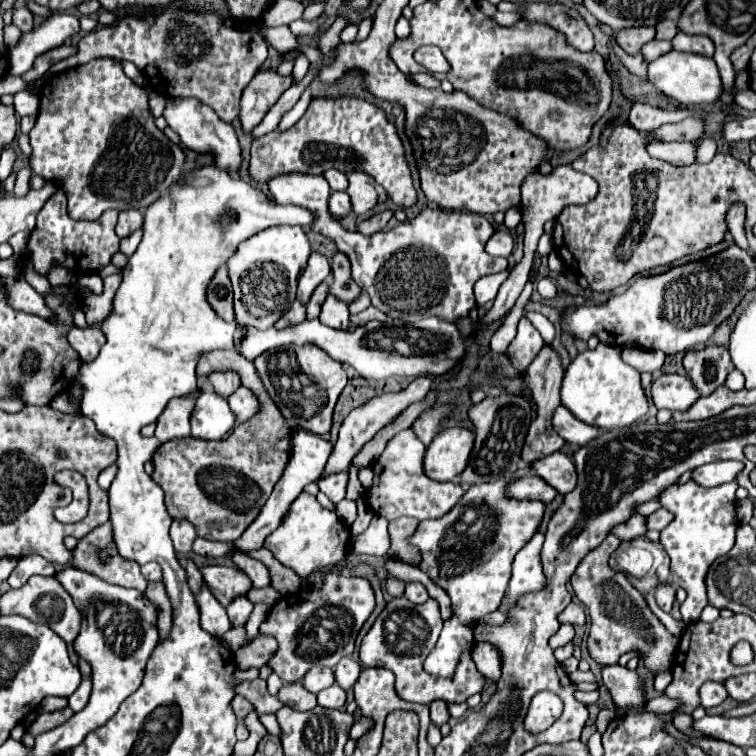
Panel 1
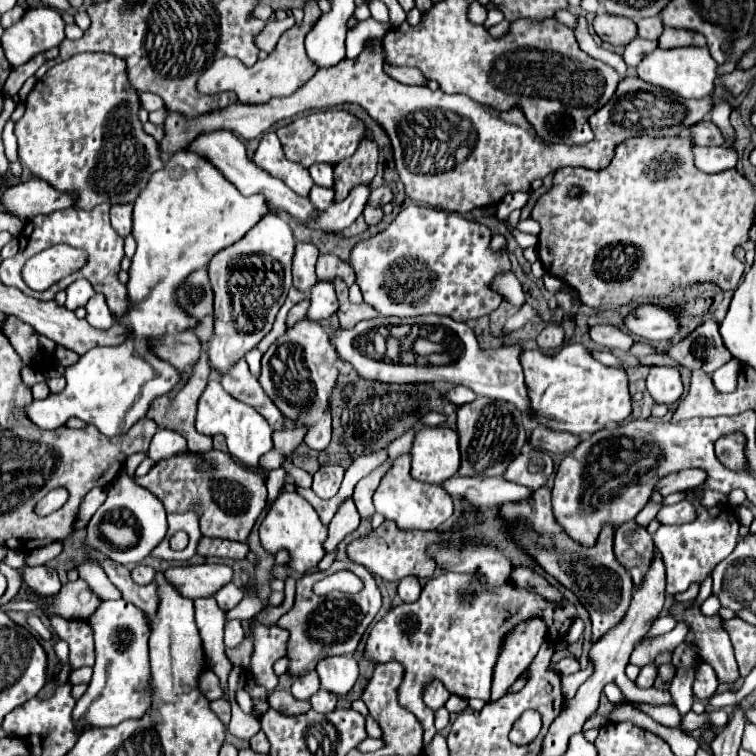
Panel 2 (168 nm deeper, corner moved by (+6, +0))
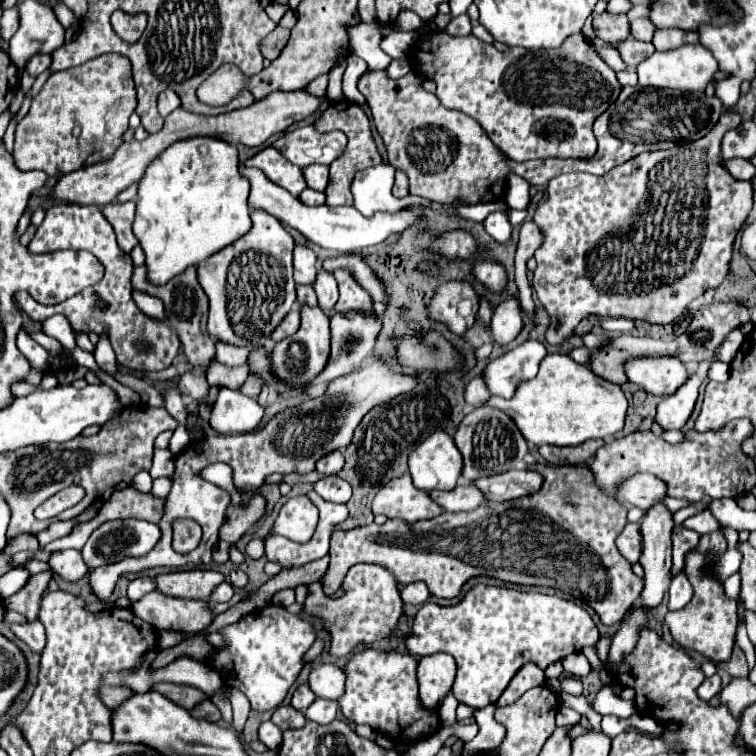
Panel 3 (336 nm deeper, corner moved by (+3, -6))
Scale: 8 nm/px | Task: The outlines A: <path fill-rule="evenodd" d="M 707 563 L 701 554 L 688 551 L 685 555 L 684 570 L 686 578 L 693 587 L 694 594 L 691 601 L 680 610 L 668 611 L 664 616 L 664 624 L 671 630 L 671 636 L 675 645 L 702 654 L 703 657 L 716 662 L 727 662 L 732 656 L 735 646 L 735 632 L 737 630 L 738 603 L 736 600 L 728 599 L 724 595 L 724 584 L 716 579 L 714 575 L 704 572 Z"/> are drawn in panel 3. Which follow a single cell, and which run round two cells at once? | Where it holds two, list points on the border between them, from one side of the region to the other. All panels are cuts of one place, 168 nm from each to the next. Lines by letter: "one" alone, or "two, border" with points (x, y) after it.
A: one

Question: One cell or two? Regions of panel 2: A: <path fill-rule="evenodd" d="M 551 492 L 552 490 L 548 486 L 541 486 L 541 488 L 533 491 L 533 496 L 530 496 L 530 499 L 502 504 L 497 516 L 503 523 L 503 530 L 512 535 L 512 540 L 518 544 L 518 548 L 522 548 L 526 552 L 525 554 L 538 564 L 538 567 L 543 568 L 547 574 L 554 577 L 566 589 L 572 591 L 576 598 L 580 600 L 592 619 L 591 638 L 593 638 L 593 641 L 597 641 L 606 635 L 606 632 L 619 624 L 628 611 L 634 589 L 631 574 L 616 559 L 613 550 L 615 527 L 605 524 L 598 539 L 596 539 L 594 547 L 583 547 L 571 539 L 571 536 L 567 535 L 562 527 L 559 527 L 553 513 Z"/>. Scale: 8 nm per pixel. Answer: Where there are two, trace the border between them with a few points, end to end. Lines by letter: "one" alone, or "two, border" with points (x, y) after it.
A: one

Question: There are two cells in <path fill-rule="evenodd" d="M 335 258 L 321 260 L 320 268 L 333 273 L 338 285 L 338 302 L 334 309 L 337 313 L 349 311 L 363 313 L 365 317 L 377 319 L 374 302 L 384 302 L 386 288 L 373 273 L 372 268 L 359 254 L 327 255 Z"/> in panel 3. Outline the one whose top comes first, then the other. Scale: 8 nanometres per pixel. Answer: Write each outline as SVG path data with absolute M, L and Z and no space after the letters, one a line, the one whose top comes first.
M346 254L346 255L327 255L335 258L327 258L325 262L321 260L320 268L326 272L334 273L337 269L349 270L353 276L354 281L362 290L369 294L372 301L384 302L386 299L386 288L373 273L372 268L367 266L367 263L362 260L359 254Z
M337 269L333 273L338 285L338 302L334 309L337 313L346 314L349 311L363 313L365 317L377 319L377 312L373 308L373 301L361 286L354 281L349 270Z

